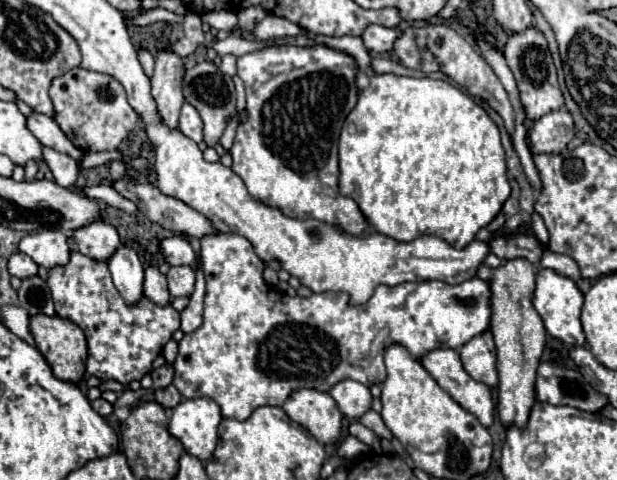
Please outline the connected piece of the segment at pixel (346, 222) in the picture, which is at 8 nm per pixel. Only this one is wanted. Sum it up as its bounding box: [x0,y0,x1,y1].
[232,42,368,234]

